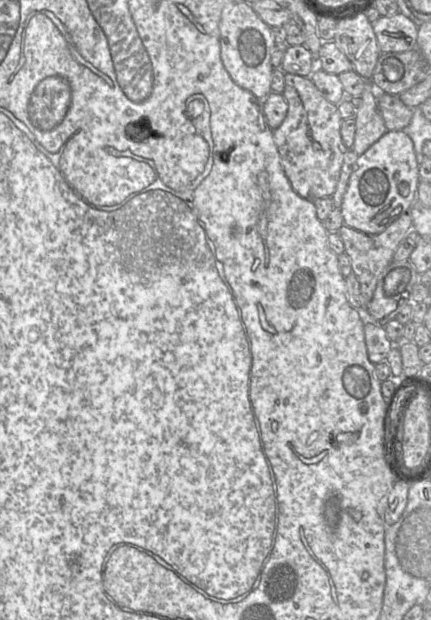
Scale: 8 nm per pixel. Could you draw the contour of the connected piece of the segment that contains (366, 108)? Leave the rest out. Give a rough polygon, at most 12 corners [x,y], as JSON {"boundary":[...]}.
{"boundary":[[367,81],[352,150],[363,154],[388,130]]}

